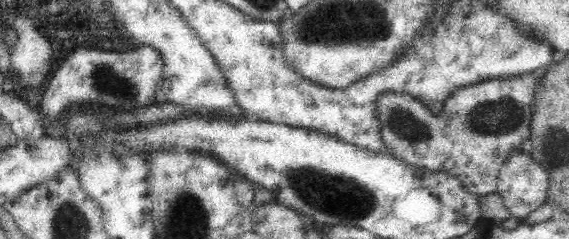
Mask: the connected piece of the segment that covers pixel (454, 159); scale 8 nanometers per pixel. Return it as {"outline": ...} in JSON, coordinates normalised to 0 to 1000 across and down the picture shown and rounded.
{"outline":[[[928,301],[914,326],[872,326],[801,372],[782,410],[772,481],[763,481],[735,406],[721,389],[678,381],[668,389],[656,435],[659,494],[668,523],[668,569],[678,607],[682,649],[714,690],[745,703],[759,728],[786,724],[798,736],[817,795],[845,828],[872,812],[880,699],[893,653],[919,636],[916,607],[931,577],[933,435],[944,389],[951,318]]]}

